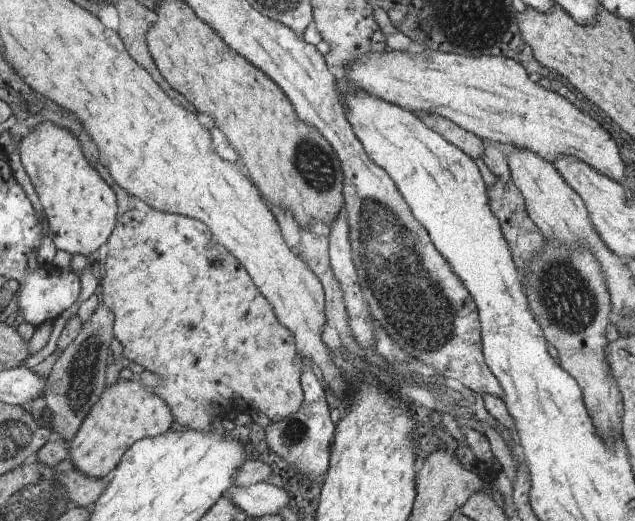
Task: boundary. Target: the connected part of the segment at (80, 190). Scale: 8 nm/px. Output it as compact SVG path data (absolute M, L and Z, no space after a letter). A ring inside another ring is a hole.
M42 121L20 139L17 156L34 185L48 225L48 235L57 249L85 257L98 251L113 234L114 225L118 225L116 193L86 161L78 138L65 127Z

